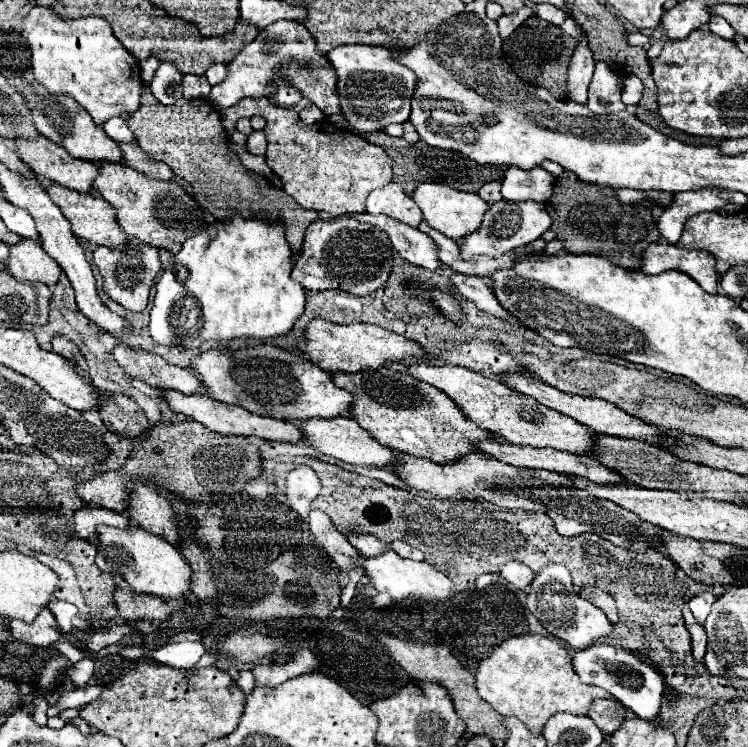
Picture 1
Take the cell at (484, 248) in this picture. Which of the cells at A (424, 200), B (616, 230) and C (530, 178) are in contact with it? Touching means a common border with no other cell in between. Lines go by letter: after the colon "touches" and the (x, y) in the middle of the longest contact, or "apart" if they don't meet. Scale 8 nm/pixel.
A: touches (479, 225)
B: touches (549, 214)
C: touches (523, 200)

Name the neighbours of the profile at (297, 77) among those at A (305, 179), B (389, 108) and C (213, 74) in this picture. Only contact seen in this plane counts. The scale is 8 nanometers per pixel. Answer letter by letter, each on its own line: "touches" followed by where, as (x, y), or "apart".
A: touches (241, 99)
B: touches (336, 81)
C: touches (223, 79)

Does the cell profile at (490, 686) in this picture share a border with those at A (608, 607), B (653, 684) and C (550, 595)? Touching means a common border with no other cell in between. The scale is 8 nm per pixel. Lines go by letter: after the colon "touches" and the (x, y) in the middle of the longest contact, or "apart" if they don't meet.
A: apart
B: touches (586, 682)
C: touches (563, 643)

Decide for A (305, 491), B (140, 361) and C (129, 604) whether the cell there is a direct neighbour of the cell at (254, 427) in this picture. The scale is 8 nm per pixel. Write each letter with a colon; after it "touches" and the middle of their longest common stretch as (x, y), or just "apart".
A: apart
B: touches (179, 391)
C: apart

